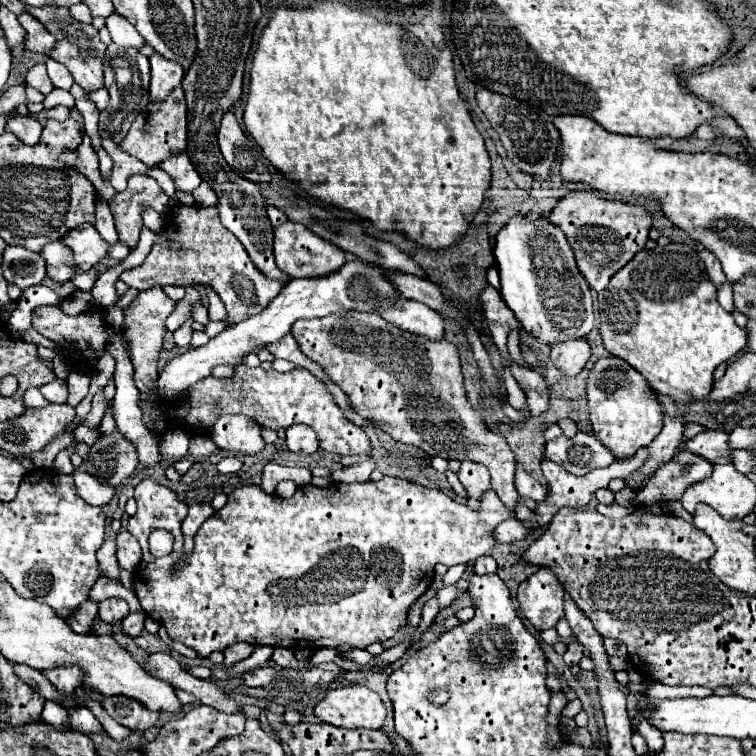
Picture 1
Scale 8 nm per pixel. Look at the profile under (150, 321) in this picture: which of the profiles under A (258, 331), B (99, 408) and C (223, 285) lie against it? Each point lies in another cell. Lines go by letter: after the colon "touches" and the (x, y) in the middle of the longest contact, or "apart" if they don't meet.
A: touches (156, 382)
B: apart
C: touches (138, 294)

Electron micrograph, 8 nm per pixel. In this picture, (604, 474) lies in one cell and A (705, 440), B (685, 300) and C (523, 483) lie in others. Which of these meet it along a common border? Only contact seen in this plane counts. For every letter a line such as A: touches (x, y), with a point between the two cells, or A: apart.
A: apart
B: touches (647, 457)
C: touches (546, 496)

